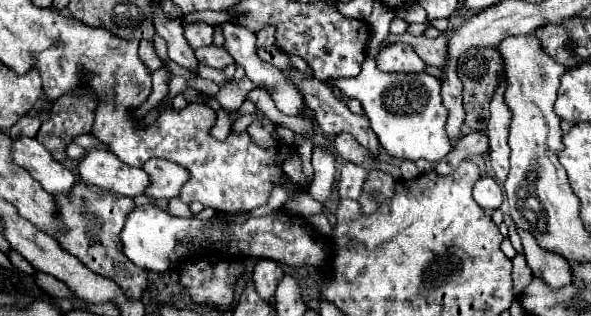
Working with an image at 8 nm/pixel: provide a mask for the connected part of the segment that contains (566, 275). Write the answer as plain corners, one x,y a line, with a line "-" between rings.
518,229
518,235
522,239
524,255
526,255
526,261
532,269
534,277
544,281
550,289
562,289
566,285
572,285
572,281
574,281
572,271
564,257
540,249
536,239
524,229

